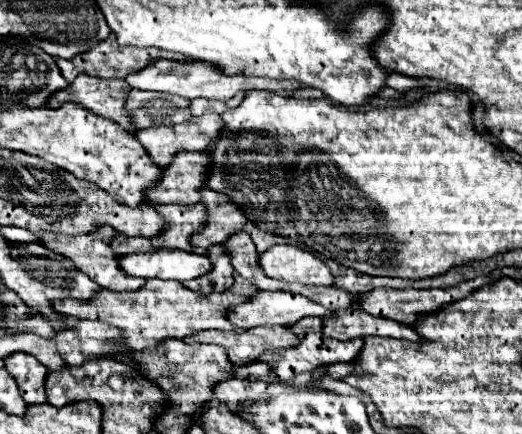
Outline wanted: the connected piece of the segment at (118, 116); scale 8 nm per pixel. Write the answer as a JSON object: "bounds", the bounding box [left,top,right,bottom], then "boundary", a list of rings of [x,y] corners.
{"bounds":[46,75,134,133],"boundary":[[[78,75],[68,89],[56,91],[46,101],[48,107],[58,107],[58,103],[82,103],[82,107],[94,111],[96,115],[102,115],[106,119],[114,119],[126,131],[134,133],[130,127],[130,115],[122,111],[122,103],[128,97],[128,83],[124,79],[100,79],[92,75]]]}

